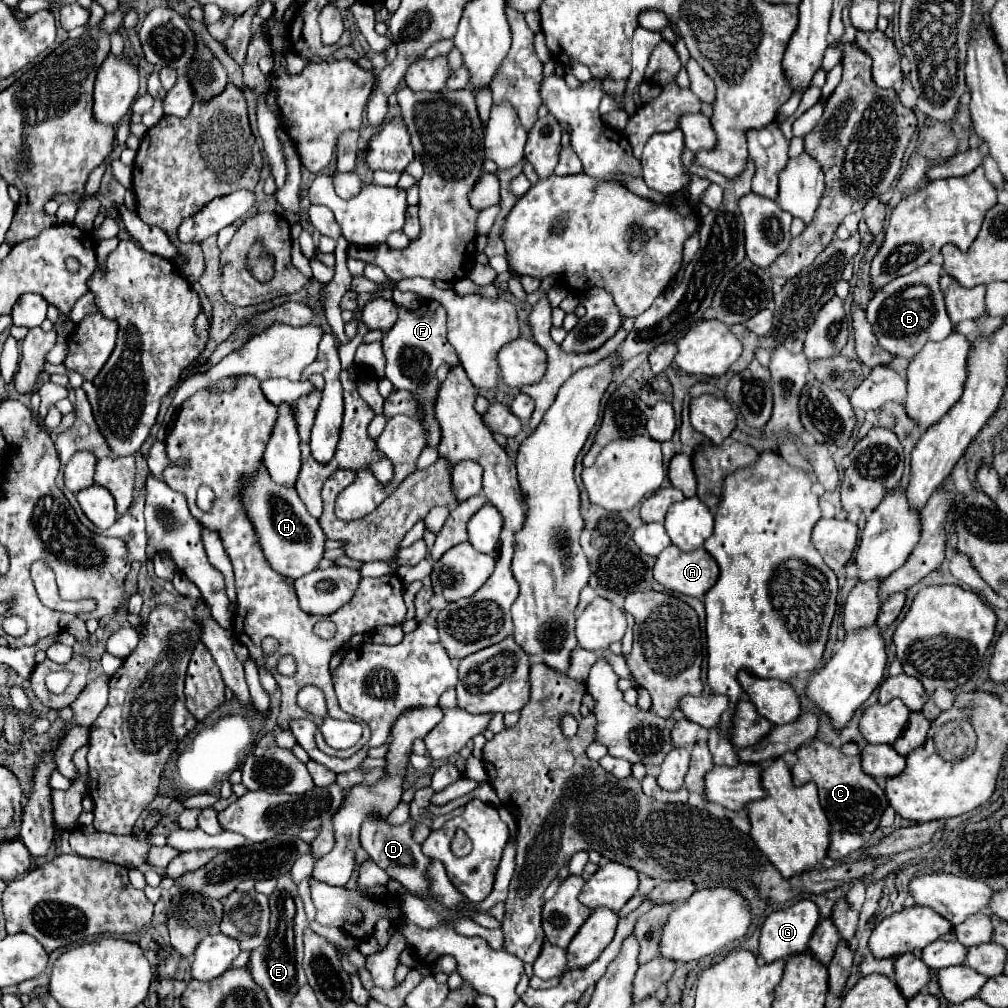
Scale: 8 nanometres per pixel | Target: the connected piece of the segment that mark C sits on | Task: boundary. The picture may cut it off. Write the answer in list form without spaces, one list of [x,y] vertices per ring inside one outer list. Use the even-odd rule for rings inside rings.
[[[814,740],[812,744],[802,746],[798,752],[798,762],[792,768],[794,784],[816,782],[820,806],[828,816],[832,830],[872,834],[878,828],[882,812],[888,808],[888,798],[878,782],[864,774],[860,768],[860,756],[846,756],[842,748]]]

